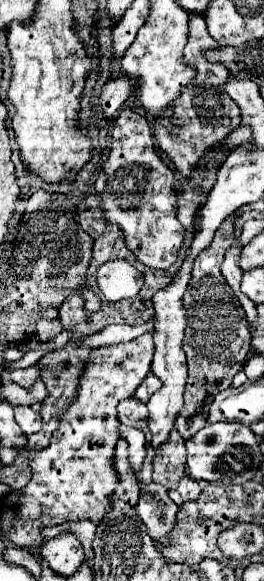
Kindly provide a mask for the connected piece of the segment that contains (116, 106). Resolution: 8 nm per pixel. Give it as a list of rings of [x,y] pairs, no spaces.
[[[126,76],[122,78],[114,78],[110,80],[104,88],[102,88],[102,98],[100,104],[104,108],[104,116],[112,118],[118,114],[118,110],[122,108],[122,104],[134,94],[134,84],[130,84],[130,80],[126,80]]]

